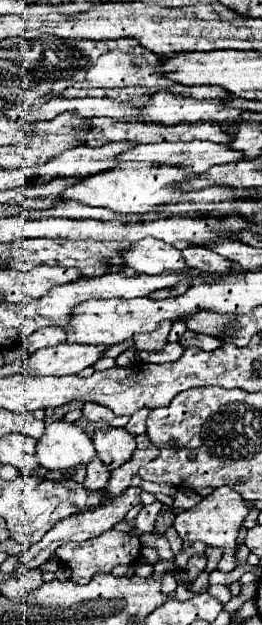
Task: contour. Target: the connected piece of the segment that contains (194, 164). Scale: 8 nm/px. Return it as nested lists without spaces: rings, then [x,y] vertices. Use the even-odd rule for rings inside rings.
[[[162,142],[162,144],[138,144],[120,156],[118,162],[158,162],[158,164],[180,164],[188,172],[202,174],[214,164],[238,162],[240,152],[228,148],[226,144],[214,142]]]

